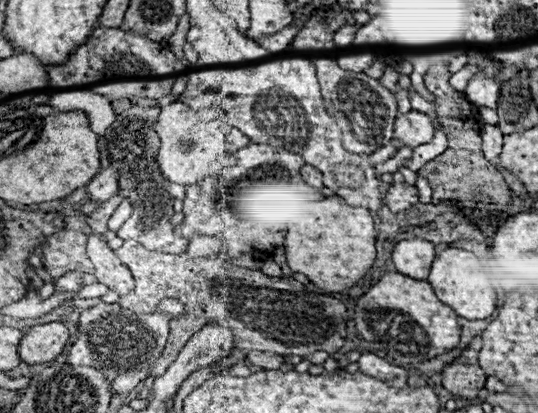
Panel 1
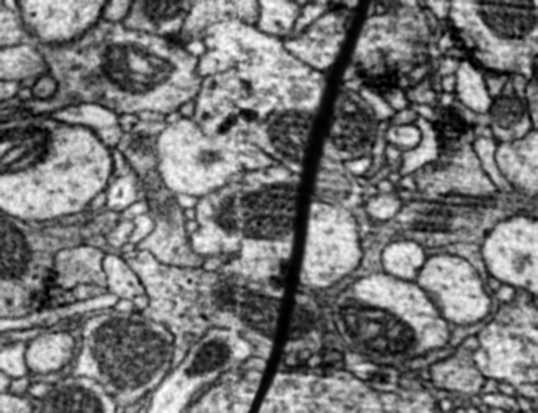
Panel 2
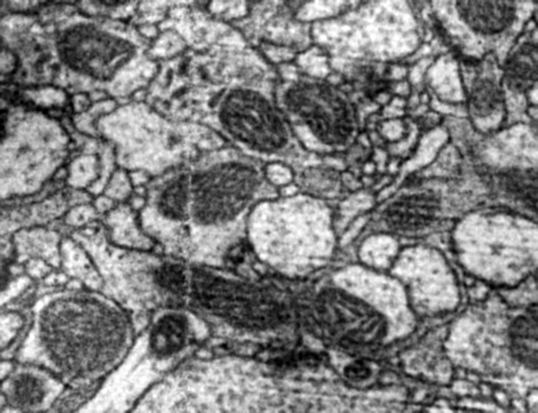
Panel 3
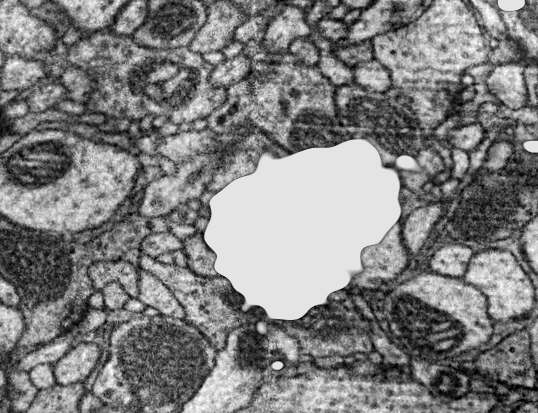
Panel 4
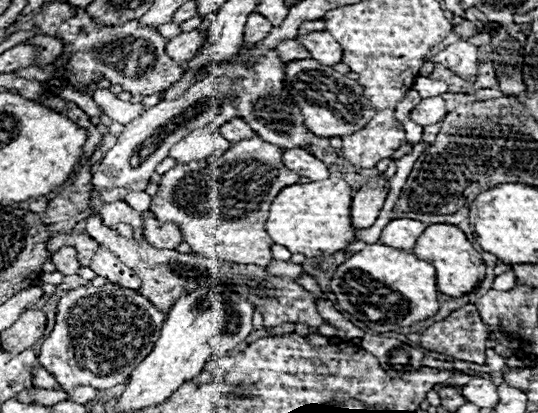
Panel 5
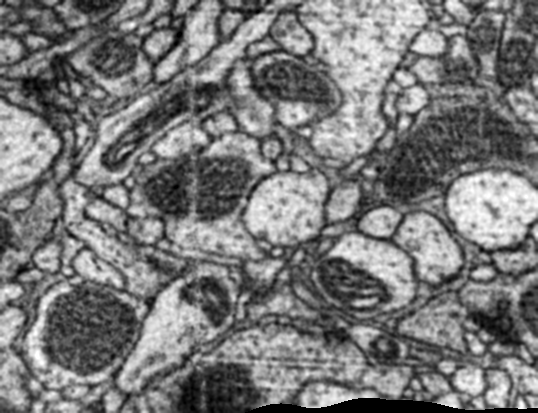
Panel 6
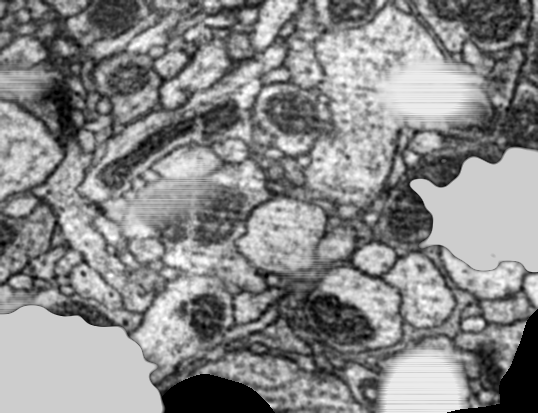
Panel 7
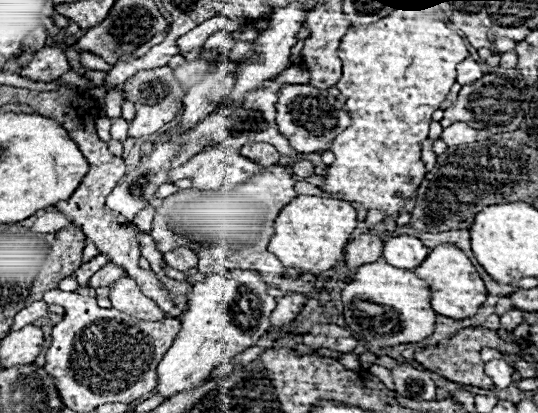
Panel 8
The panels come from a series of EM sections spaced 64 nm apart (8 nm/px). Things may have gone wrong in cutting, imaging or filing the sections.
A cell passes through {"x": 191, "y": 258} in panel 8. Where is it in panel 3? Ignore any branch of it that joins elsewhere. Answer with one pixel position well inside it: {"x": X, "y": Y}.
{"x": 123, "y": 223}

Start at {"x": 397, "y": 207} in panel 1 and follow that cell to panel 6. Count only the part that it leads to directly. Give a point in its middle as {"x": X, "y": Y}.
{"x": 344, "y": 201}

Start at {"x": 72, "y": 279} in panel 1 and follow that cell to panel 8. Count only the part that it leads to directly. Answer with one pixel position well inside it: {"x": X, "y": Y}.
{"x": 84, "y": 273}

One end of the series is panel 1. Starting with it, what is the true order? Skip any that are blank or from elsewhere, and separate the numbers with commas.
1, 2, 3, 4, 5, 6, 7, 8

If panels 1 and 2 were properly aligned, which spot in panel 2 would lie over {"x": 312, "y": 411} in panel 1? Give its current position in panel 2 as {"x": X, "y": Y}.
{"x": 295, "y": 410}

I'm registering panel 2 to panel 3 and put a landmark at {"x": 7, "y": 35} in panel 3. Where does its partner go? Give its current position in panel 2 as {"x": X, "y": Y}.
{"x": 47, "y": 56}

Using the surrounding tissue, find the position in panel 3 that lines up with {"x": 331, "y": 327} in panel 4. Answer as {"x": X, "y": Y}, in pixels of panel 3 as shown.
{"x": 253, "y": 310}

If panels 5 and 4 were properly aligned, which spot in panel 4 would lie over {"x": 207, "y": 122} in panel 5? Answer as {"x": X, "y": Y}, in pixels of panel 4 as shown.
{"x": 253, "y": 151}

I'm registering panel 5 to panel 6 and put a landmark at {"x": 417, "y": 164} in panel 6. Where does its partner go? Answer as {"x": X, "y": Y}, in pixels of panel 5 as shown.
{"x": 439, "y": 174}

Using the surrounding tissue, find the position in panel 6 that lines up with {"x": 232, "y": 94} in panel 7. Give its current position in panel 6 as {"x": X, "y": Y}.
{"x": 221, "y": 69}

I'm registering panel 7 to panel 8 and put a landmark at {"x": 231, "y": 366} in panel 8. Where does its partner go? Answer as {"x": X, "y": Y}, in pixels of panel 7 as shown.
{"x": 192, "y": 361}

